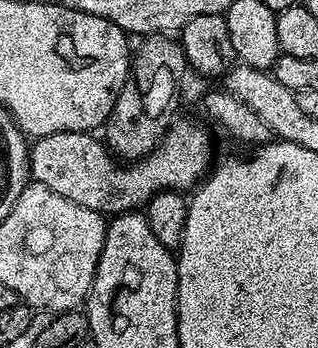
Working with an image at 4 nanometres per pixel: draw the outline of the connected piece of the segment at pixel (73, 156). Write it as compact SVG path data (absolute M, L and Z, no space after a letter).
M175 119L167 128L157 148L142 159L127 164L115 159L105 143L99 137L97 140L97 135L89 132L61 132L40 136L33 141L30 149L30 180L48 186L48 190L56 190L56 194L76 202L76 206L88 206L103 214L121 214L138 210L158 192L185 193L193 189L211 171L210 159L214 156L214 148L210 145L209 134L206 133L207 125L202 124L197 124L194 120Z

